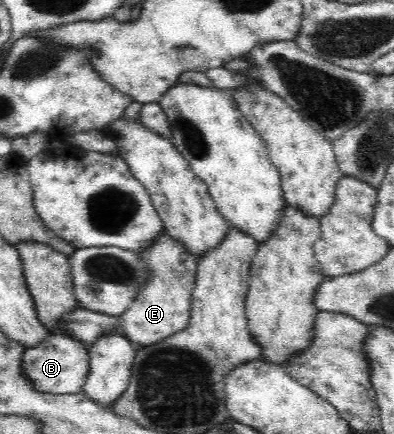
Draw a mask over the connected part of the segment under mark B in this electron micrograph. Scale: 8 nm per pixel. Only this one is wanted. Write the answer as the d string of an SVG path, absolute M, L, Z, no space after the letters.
M50 333L38 345L26 348L22 361L35 387L46 393L80 393L89 374L88 345L66 333Z

